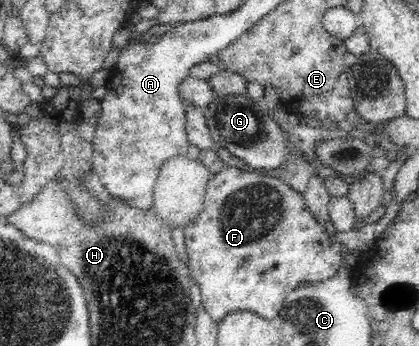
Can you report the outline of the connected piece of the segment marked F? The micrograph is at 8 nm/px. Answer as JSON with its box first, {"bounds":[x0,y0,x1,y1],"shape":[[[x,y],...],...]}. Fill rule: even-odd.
{"bounds":[183,166,346,323],"shape":[[[224,166],[209,178],[203,210],[183,230],[191,278],[200,288],[201,304],[216,323],[232,310],[247,310],[272,320],[279,315],[286,296],[292,290],[334,276],[344,262],[346,247],[334,242],[328,230],[309,213],[304,195],[292,189],[283,178],[274,176],[258,170]]]}

